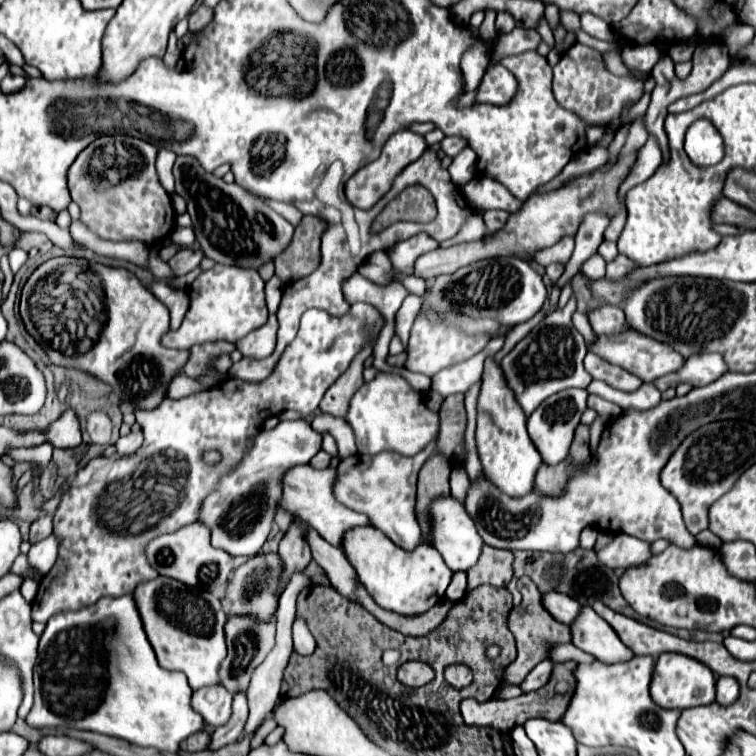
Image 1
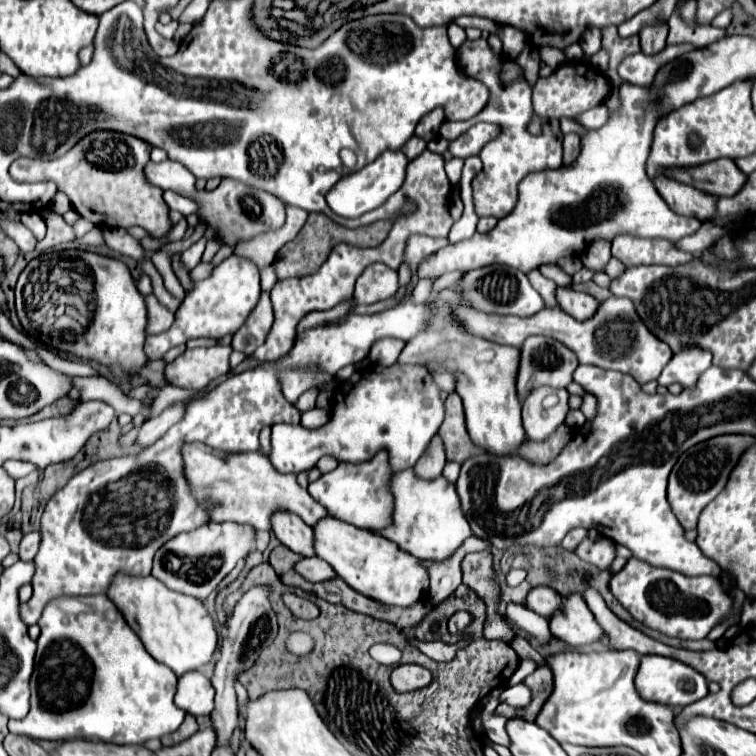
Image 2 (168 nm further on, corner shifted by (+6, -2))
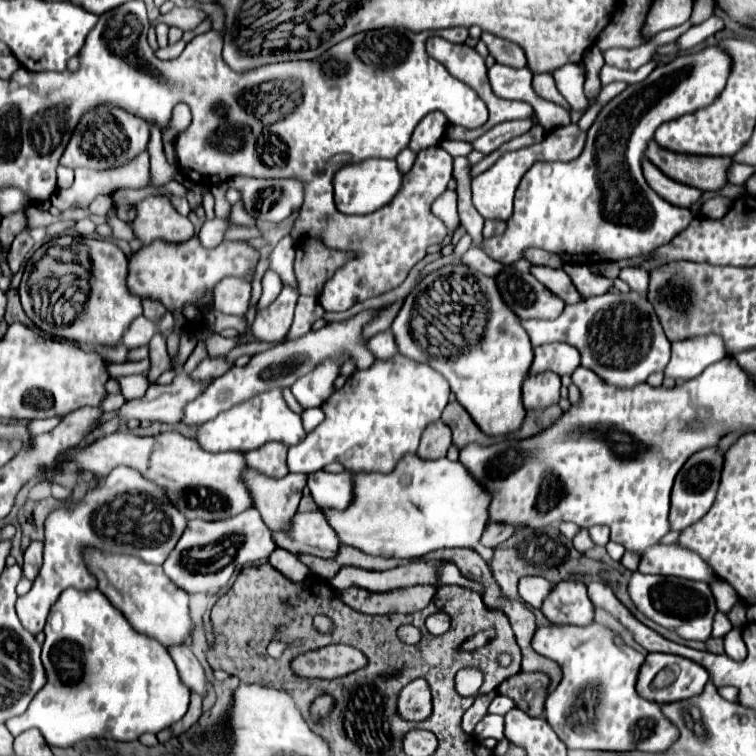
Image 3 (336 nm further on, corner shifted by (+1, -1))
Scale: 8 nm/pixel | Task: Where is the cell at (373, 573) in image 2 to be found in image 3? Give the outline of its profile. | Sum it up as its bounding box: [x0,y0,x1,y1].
[275,510,341,558]

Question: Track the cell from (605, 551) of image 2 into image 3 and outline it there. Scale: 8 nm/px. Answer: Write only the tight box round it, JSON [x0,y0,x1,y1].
[573,528,595,554]

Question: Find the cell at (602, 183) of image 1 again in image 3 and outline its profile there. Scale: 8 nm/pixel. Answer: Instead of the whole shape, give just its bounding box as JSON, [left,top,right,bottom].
[479,46,733,266]

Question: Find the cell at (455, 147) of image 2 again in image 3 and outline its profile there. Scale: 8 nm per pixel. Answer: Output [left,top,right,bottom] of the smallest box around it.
[471,118,533,154]

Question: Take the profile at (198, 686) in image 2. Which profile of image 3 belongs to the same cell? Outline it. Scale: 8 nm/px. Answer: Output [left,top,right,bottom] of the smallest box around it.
[171,648,207,698]

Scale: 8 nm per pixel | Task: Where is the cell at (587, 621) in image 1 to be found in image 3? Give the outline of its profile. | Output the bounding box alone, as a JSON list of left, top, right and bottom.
[541,580,595,626]

